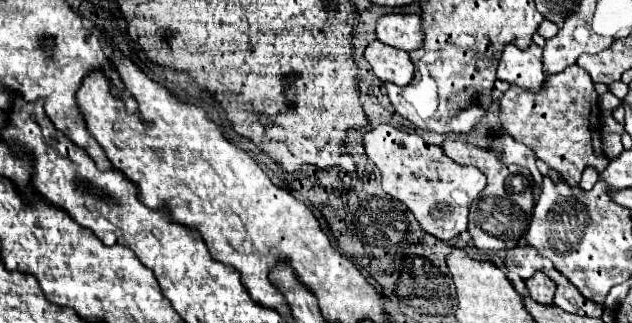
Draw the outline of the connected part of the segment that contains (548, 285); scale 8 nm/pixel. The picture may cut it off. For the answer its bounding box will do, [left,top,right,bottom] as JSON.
[526,271,556,305]

